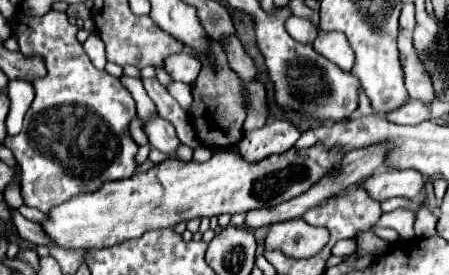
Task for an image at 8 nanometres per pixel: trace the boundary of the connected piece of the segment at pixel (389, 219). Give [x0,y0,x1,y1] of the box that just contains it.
[378,208,416,240]

